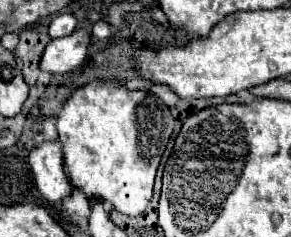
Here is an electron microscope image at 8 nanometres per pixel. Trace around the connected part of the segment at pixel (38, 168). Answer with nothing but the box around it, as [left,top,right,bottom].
[28,141,72,203]

